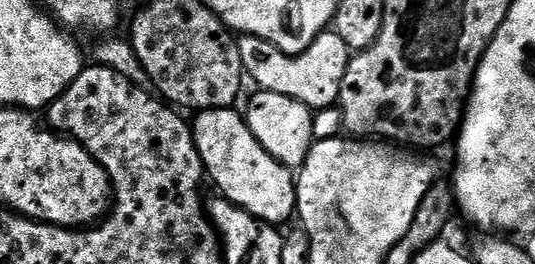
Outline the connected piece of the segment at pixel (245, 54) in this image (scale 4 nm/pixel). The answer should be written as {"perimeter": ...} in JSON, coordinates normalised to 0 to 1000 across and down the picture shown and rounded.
{"perimeter":[[[621,110],[594,133],[576,170],[576,186],[559,208],[531,201],[516,170],[493,155],[477,133],[456,133],[445,148],[452,265],[462,288],[475,295],[475,330],[508,352],[531,352],[531,367],[546,367],[583,413],[594,405],[624,405],[636,367],[636,322],[643,307],[643,277],[650,277],[650,246],[658,197],[643,170],[643,140],[636,140]]]}

